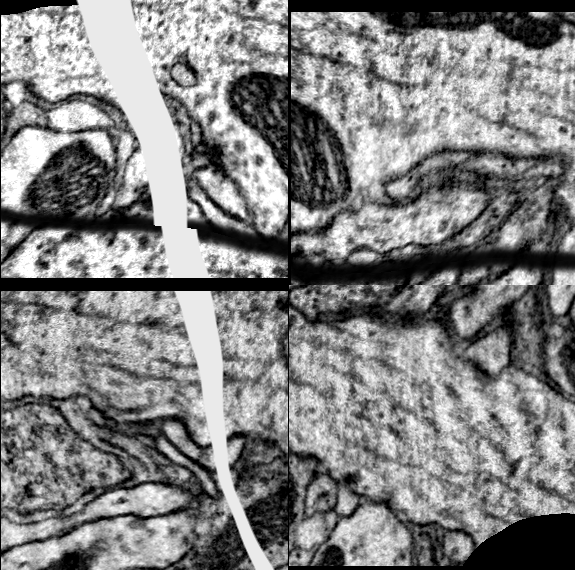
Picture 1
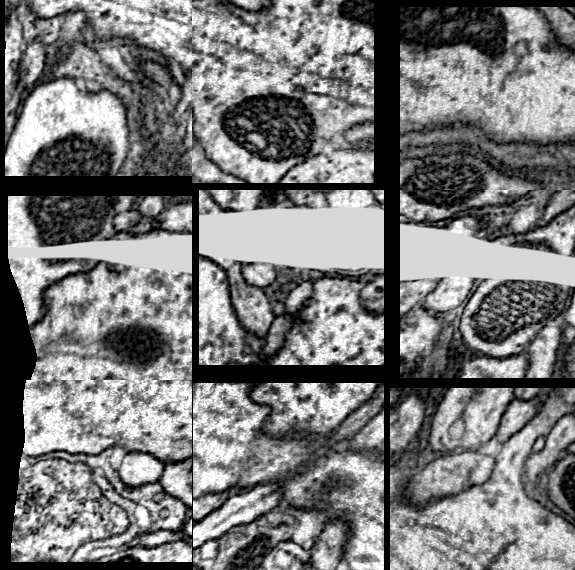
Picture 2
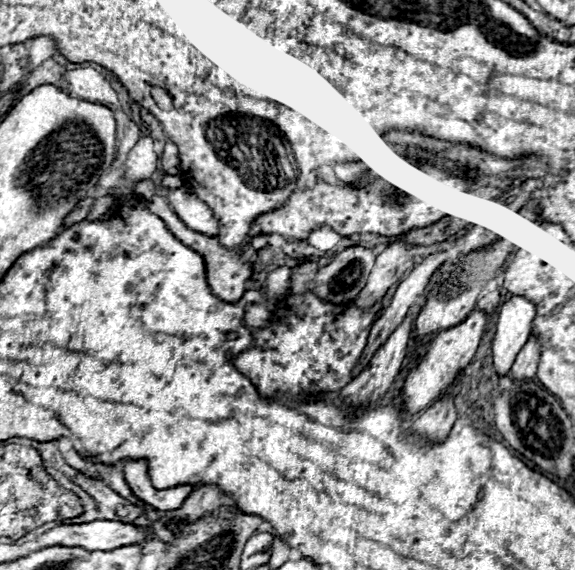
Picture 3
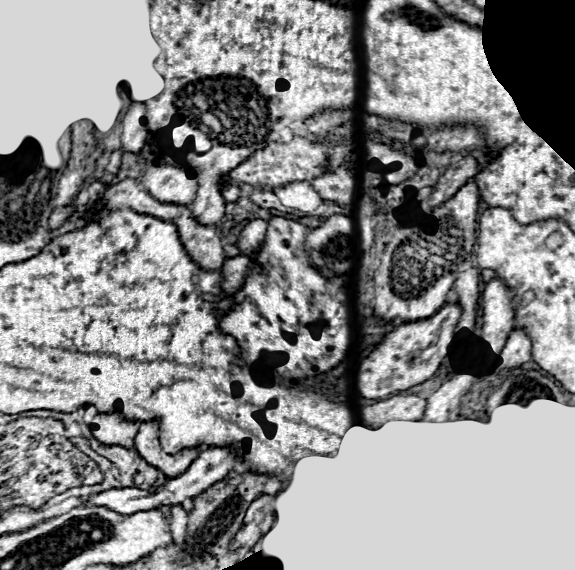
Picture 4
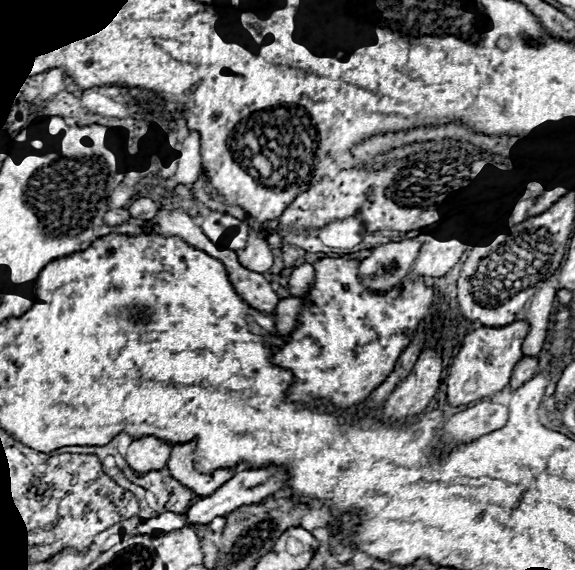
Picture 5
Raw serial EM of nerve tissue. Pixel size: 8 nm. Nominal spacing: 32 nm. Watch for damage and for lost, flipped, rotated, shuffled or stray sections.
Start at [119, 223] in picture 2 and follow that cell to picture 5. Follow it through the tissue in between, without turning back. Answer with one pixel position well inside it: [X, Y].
[115, 216]

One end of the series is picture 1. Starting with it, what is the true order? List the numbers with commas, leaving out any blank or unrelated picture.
1, 3, 4, 5, 2

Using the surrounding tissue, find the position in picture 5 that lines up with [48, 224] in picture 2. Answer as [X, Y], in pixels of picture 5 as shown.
[43, 212]

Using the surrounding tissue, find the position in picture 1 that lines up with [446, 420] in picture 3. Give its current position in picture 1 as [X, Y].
[496, 359]

